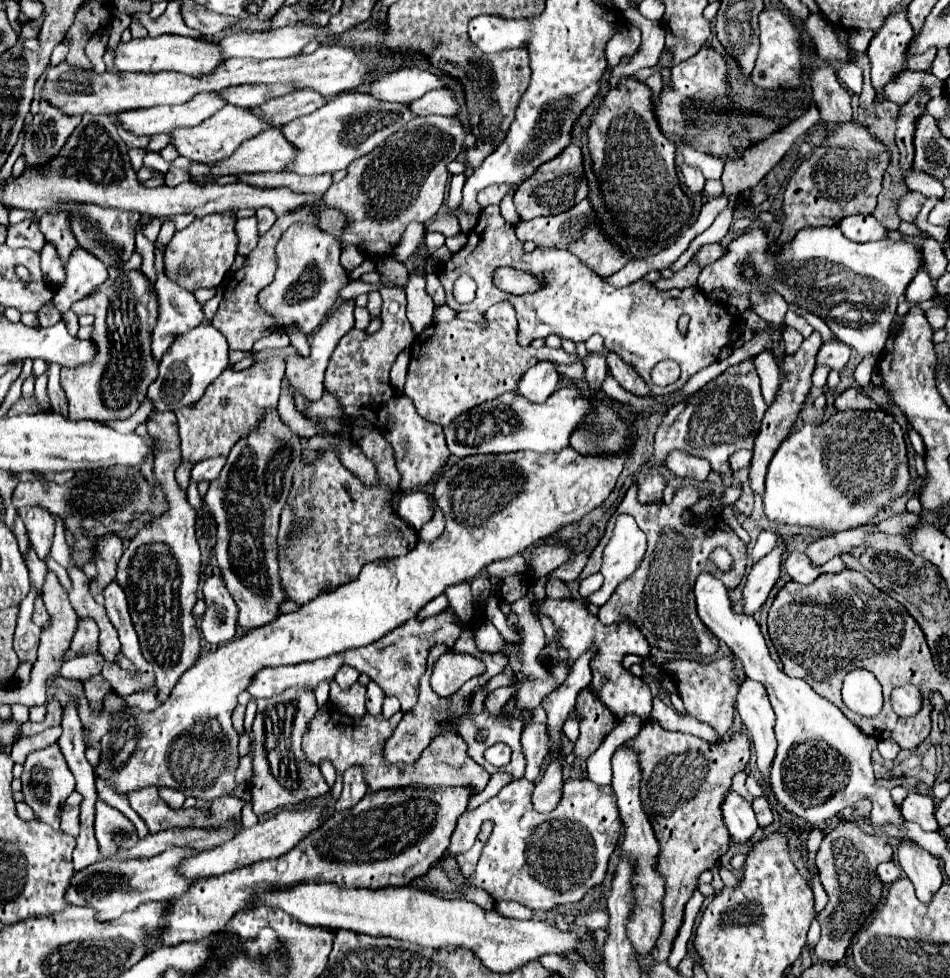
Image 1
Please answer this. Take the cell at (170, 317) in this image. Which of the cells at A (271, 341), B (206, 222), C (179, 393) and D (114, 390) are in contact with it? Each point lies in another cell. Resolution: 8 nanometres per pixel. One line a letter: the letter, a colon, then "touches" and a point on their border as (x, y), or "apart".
A: apart
B: touches (171, 279)
C: touches (180, 335)
D: touches (154, 328)

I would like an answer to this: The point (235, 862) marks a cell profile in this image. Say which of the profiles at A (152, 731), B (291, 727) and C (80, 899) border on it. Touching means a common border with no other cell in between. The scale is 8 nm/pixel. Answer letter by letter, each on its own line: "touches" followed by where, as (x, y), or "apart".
A: apart
B: touches (281, 810)
C: touches (179, 863)

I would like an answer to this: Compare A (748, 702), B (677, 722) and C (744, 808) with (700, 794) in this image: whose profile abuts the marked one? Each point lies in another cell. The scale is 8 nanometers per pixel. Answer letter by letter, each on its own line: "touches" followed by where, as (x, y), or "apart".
A: touches (749, 740)
B: touches (684, 732)
C: touches (722, 815)

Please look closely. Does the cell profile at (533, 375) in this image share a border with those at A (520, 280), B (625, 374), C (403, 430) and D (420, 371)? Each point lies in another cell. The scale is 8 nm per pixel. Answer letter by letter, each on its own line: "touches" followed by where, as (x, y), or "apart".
A: apart
B: apart
C: apart
D: touches (531, 367)

